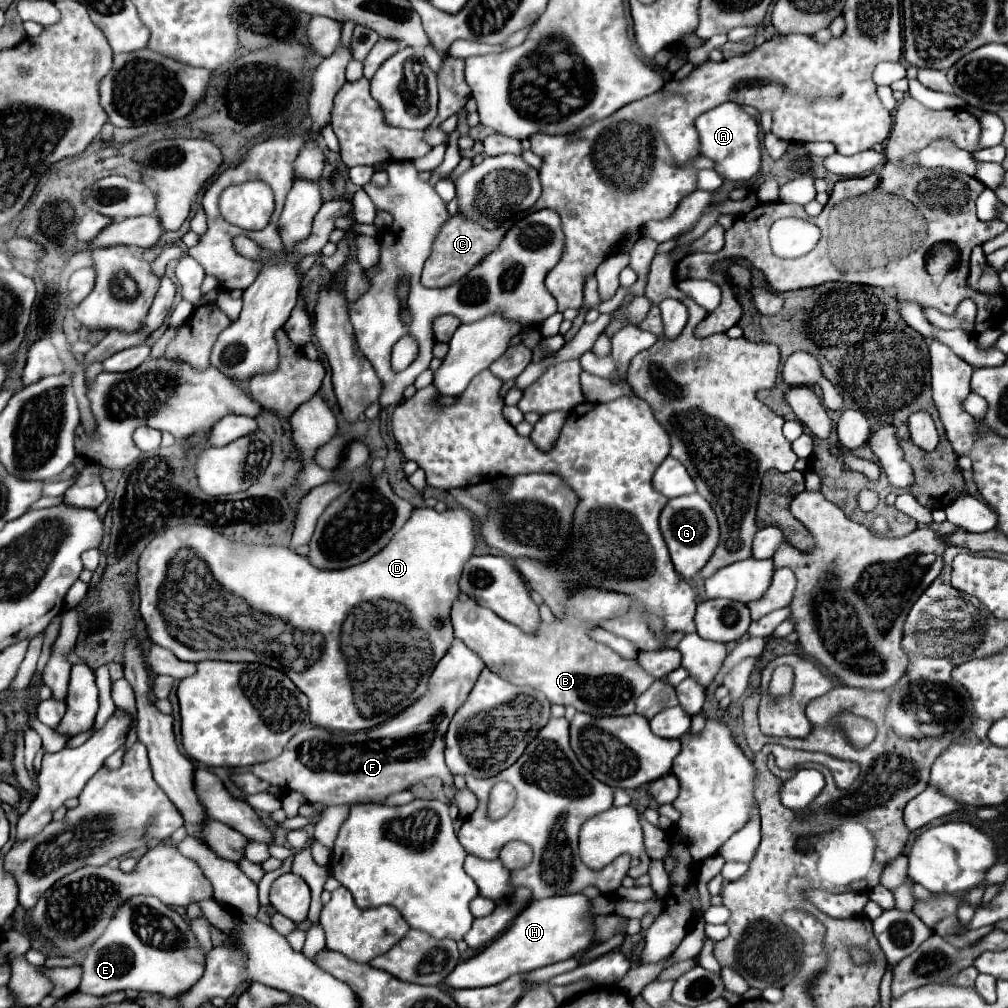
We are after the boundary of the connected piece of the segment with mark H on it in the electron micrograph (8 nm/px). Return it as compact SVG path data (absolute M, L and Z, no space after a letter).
M565 894L531 902L499 938L495 938L475 956L459 962L457 968L443 980L443 984L449 988L493 986L513 974L531 972L563 958L571 958L591 944L593 928L591 924L585 924L585 916L589 914L589 900L583 894Z

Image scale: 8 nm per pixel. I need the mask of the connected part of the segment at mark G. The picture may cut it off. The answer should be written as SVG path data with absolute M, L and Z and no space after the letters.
M697 492L681 496L681 498L671 498L665 504L665 508L661 510L659 528L661 528L663 540L669 548L673 566L683 578L691 578L693 574L697 574L703 568L703 564L709 560L709 556L713 554L717 540L719 540L717 516L711 510L709 502L705 498L701 498Z

